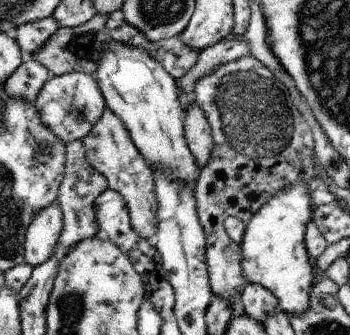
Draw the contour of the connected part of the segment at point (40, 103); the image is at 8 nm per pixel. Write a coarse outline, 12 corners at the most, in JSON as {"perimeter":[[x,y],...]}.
{"perimeter":[[89,73],[52,75],[35,106],[66,144],[107,107]]}

